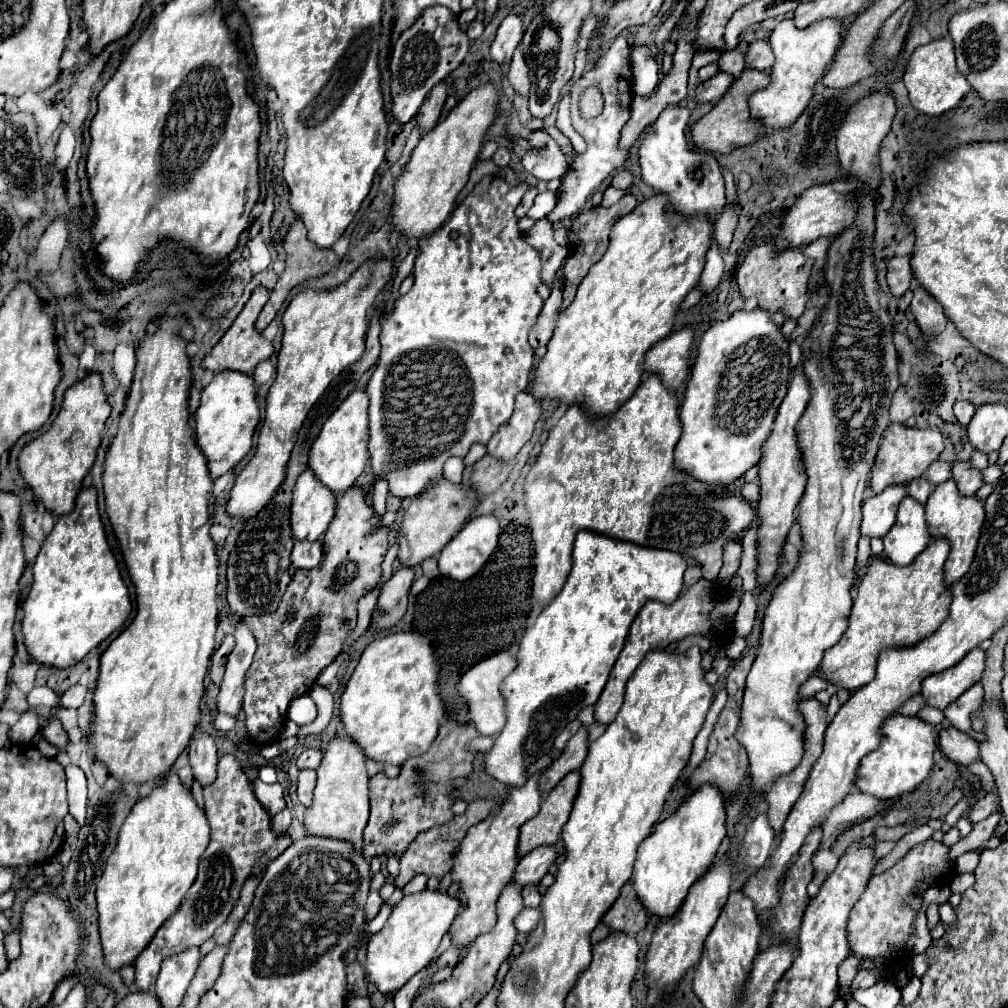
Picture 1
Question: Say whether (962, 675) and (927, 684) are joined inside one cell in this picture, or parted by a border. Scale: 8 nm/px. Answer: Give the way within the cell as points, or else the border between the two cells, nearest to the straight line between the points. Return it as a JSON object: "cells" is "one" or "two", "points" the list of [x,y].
{"cells":"one","points":[[945,684]]}

